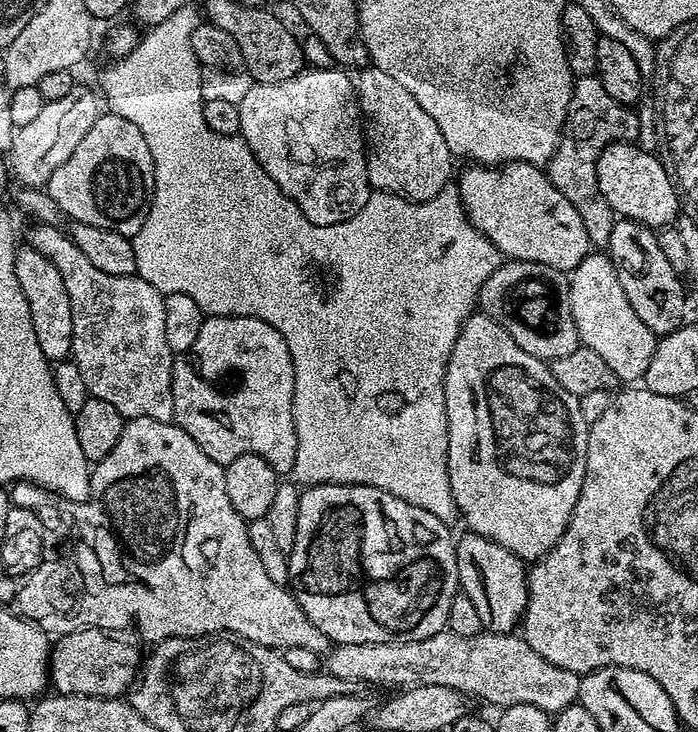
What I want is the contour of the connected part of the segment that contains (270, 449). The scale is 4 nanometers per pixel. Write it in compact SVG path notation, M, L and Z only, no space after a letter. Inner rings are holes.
M213 316L205 319L202 330L198 330L198 338L194 341L194 346L190 346L190 350L183 353L182 358L173 359L172 389L174 390L175 423L179 424L182 430L186 430L186 434L190 434L190 438L194 438L194 442L198 442L198 446L202 446L202 450L206 454L210 454L210 458L214 458L214 462L226 466L230 462L234 462L234 458L242 458L242 454L254 454L258 458L270 462L270 466L277 474L291 473L296 467L298 434L296 433L296 412L292 409L294 402L294 362L290 358L288 344L282 338L282 334L278 334L277 328L270 322L252 327L256 329L246 329L244 336L238 337L237 340L232 324L234 324L234 320L231 316Z

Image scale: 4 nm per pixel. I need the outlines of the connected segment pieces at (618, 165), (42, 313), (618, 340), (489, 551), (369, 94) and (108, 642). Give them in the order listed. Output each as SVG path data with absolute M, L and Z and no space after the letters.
M636 142L611 144L606 146L606 150L602 150L596 163L596 173L598 190L602 190L602 198L610 202L617 217L645 224L653 230L677 223L682 205L673 184L673 177L659 155L642 150Z
M20 246L14 258L14 274L18 274L18 286L22 286L22 294L26 294L26 306L30 306L30 322L34 322L34 334L42 354L46 354L49 362L69 359L74 342L74 314L70 310L70 294L66 294L58 266L54 266L50 258L38 254L38 250Z
M593 251L570 274L568 289L570 290L570 306L574 314L574 326L578 326L581 345L594 350L594 354L598 354L598 358L606 362L609 373L615 379L617 376L620 380L628 380L624 382L643 381L646 366L650 366L650 358L654 358L658 338L650 330L646 330L638 314L634 314L634 306L630 306L629 300L626 299L626 290L622 290L622 282L618 282L618 274L612 261L603 251Z
M468 530L464 537L456 540L456 561L458 562L459 591L474 602L478 618L489 632L512 632L523 621L528 605L528 573L525 561L519 560L506 546L498 546L490 538Z
M371 66L361 68L352 76L352 85L362 105L362 131L366 149L366 170L369 185L375 191L389 192L404 200L413 200L415 204L424 204L434 198L444 188L449 187L452 176L454 157L446 138L442 138L442 130L438 130L438 122L422 110L422 106L414 102L414 94L409 94L396 79L390 78L386 70L378 70Z
M83 628L59 637L51 645L48 657L51 687L62 696L123 697L136 682L142 652L130 641L120 639L124 638L104 632L101 628Z

